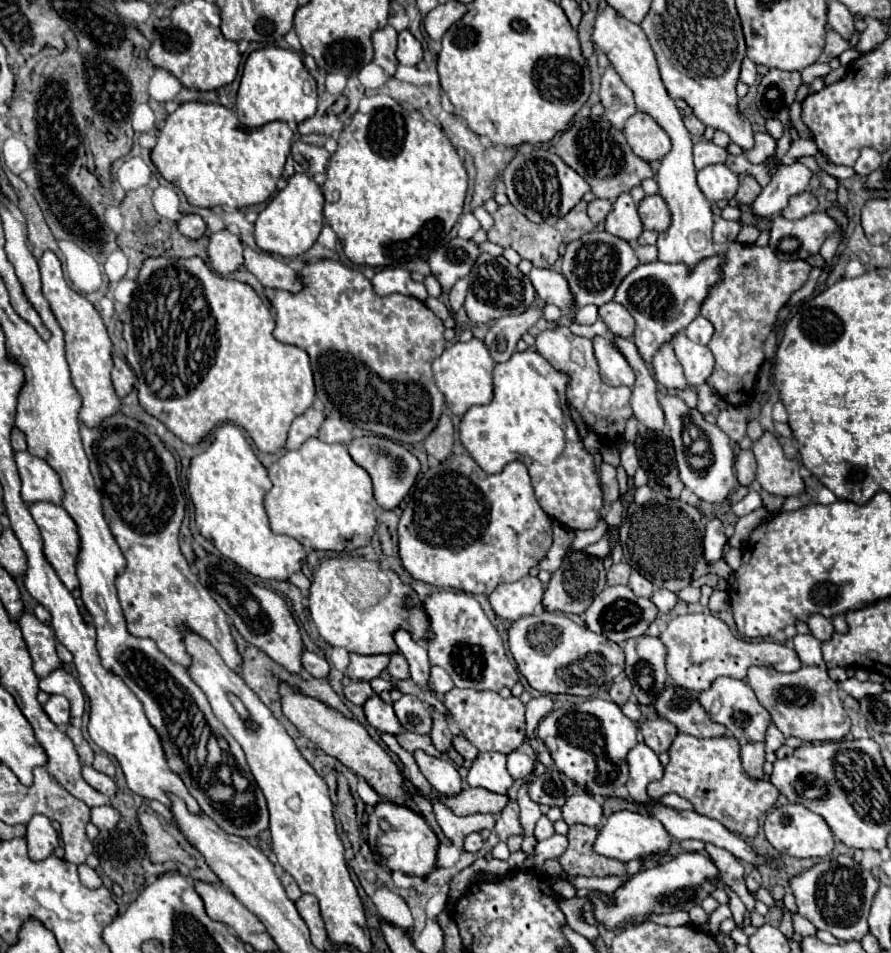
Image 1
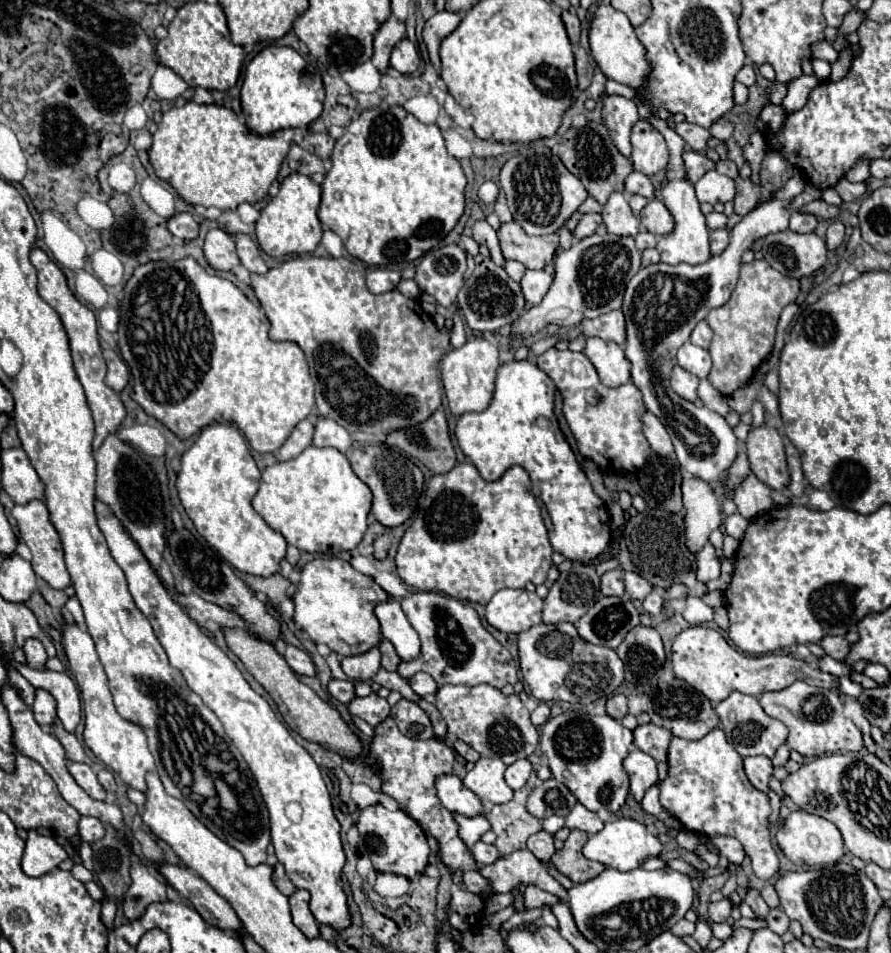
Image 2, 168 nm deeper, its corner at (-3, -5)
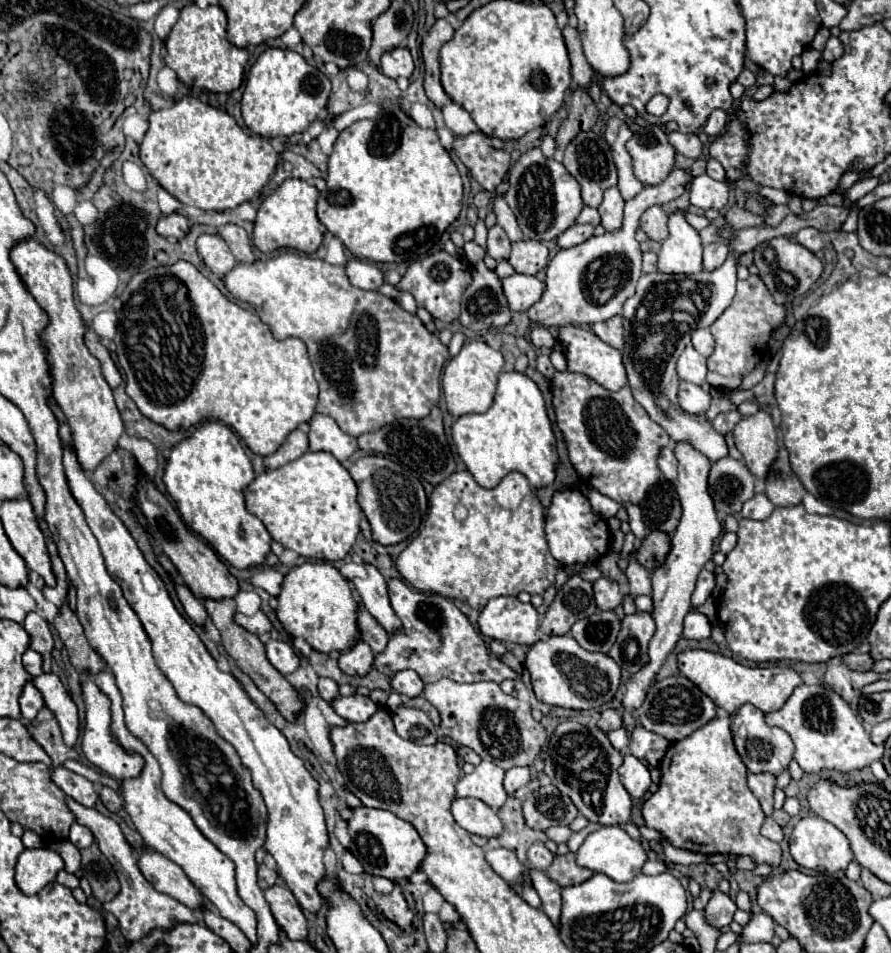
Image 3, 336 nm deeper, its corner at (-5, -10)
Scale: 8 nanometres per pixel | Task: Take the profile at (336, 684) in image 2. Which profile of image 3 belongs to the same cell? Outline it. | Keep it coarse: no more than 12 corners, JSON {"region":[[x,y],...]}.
{"region":[[329,678],[317,680],[317,692],[331,702],[337,696],[337,684]]}

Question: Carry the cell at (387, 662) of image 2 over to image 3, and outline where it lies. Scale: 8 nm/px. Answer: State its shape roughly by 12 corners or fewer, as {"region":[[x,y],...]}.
{"region":[[355,590],[361,640],[375,654],[385,650],[389,634],[361,604]]}

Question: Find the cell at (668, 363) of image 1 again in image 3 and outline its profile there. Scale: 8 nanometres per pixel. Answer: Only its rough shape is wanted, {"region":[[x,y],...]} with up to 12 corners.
{"region":[[679,382],[677,402],[683,412],[705,416],[709,392]]}

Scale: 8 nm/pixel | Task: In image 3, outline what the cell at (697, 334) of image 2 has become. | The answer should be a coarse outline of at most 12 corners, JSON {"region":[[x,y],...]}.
{"region":[[709,330],[693,332],[693,346],[703,356],[711,356],[715,340]]}

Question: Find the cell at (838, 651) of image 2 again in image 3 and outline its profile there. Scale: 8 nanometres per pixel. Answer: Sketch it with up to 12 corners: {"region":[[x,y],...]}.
{"region":[[869,654],[843,656],[847,666],[857,672],[873,668],[873,658]]}

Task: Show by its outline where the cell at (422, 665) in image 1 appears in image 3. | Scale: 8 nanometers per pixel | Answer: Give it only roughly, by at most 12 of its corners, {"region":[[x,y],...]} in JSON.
{"region":[[373,564],[367,578],[353,578],[365,608],[389,632],[401,628],[387,584]]}

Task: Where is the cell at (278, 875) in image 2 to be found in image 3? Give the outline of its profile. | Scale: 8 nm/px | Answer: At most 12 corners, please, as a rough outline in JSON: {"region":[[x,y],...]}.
{"region":[[259,864],[259,886],[271,888],[279,882],[279,874],[265,864]]}

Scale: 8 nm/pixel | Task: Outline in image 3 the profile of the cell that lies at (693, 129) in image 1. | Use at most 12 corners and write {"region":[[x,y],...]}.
{"region":[[671,132],[669,142],[679,154],[699,158],[697,134]]}

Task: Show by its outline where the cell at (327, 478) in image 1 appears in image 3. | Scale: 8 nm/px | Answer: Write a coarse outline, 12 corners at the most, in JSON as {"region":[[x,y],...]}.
{"region":[[305,452],[243,488],[275,542],[343,560],[359,534],[357,486]]}

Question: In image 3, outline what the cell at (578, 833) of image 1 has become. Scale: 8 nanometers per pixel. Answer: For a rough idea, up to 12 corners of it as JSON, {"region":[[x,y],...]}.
{"region":[[575,854],[555,856],[547,876],[559,886],[593,876],[575,864]]}

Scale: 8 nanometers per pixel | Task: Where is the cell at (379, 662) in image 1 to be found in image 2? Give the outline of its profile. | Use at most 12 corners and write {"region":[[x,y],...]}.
{"region":[[379,649],[345,657],[341,667],[351,681],[371,681],[381,669]]}

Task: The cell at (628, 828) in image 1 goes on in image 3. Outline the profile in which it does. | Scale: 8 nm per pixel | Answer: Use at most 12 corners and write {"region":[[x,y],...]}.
{"region":[[621,826],[591,832],[575,852],[579,866],[615,882],[647,862],[641,842]]}

